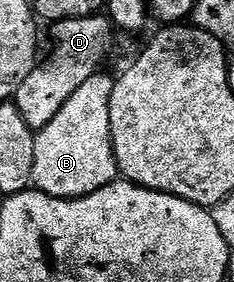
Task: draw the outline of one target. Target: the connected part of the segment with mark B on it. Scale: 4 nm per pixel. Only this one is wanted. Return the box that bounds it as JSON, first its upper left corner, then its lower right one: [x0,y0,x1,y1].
[33,72,119,198]

